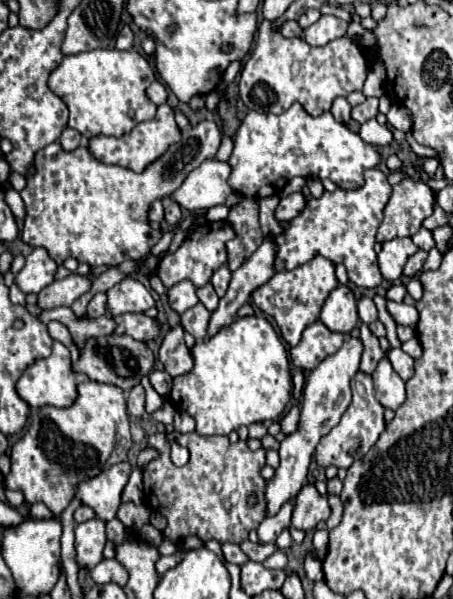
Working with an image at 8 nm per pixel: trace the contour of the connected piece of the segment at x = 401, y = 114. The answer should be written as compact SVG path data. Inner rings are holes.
M392 105L392 109L388 111L386 117L394 129L400 129L400 131L412 129L412 113L404 105Z

